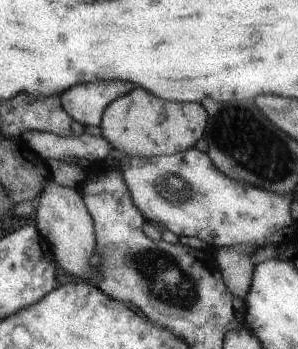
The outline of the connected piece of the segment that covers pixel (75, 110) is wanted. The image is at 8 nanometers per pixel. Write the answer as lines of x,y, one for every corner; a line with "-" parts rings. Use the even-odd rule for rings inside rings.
96,80
96,82
86,84
74,84
69,91
62,92
59,100
64,112
70,116
72,121
76,121
84,127
88,124
99,126
105,108
118,96
128,94
134,87
132,82
123,80

